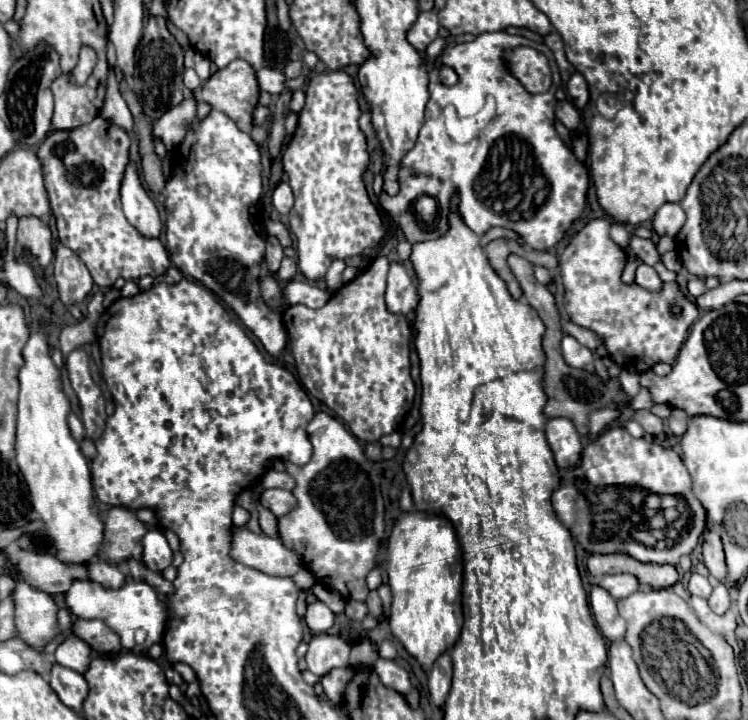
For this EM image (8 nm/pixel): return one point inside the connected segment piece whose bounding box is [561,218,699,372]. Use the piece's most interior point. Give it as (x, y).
(638, 327)

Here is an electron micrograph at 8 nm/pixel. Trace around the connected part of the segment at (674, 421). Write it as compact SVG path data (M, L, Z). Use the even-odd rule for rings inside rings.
M673 408L671 416L669 416L669 428L671 428L671 432L673 432L675 436L683 436L683 434L685 434L687 422L689 422L689 416L687 416L683 410Z

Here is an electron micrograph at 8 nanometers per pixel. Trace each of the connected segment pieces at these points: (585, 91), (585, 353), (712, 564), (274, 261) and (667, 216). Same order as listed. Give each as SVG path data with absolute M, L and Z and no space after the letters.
M573 74L571 80L567 82L567 92L571 102L581 110L589 102L589 88L585 84L585 78L581 74Z
M573 336L563 338L561 350L563 350L563 358L569 366L593 372L593 354L591 354L591 350L587 346L579 344Z
M705 530L701 548L703 548L705 566L721 582L725 578L725 554L723 554L723 544L719 534L715 530Z
M267 240L267 254L265 254L265 262L271 274L275 274L279 270L283 258L283 246L277 240Z
M667 202L665 206L661 206L653 218L653 232L657 236L669 236L675 238L677 232L681 230L681 226L685 224L685 212L681 206Z

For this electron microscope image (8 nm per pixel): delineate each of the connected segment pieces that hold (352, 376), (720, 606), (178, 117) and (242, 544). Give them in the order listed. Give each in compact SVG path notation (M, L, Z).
M377 256L365 272L341 286L323 308L311 310L297 304L283 312L283 324L291 336L291 350L297 360L297 374L303 388L345 420L351 432L363 442L379 442L381 436L399 430L415 396L415 384L409 374L411 326L405 316L395 316L385 308L383 294L387 270L389 260Z
M717 584L709 596L709 606L715 614L723 614L729 606L731 606L731 598L729 598L729 590L723 584Z
M187 98L179 106L165 112L155 122L155 138L159 138L167 150L175 150L185 138L189 124L195 122L195 100Z
M245 526L231 530L231 558L271 576L293 576L303 568L299 556L287 550L279 538L253 534Z

